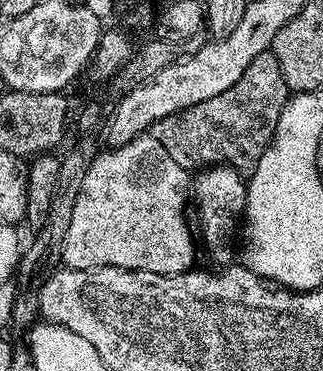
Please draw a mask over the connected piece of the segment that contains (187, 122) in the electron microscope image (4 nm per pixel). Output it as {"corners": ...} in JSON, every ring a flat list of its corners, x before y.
{"corners":[[272,50,262,53,246,69,230,89,208,101,200,101,155,123,152,134,176,165,187,169,203,169,226,164,241,173,249,172,260,161,264,149,276,133,280,113,292,92,284,81,284,73]]}

